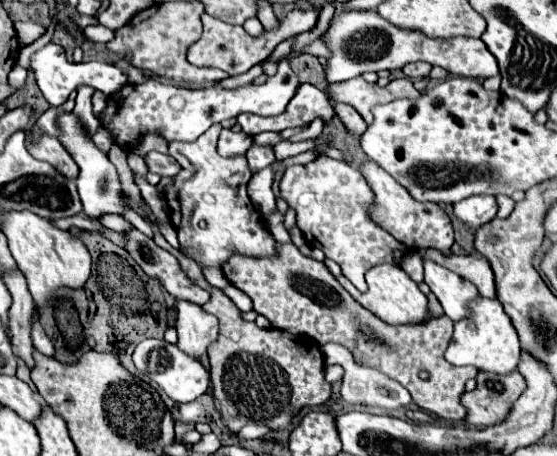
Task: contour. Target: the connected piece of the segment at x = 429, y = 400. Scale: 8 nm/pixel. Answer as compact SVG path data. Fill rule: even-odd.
M277 243L275 249L277 253L273 257L247 257L235 253L221 267L229 283L251 297L259 315L265 315L277 329L309 335L321 345L339 343L347 347L357 363L375 367L399 381L411 393L413 403L423 411L435 413L447 421L461 421L467 417L461 395L465 383L477 375L477 369L455 367L445 361L443 353L453 335L453 321L449 317L443 315L419 325L387 325L357 305L323 263L305 257L293 243ZM419 371L429 371L431 379L419 379Z

